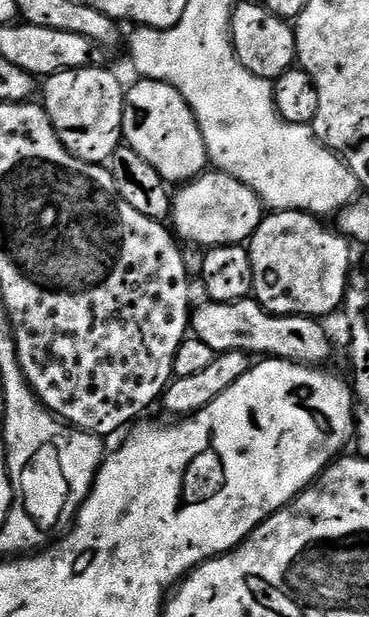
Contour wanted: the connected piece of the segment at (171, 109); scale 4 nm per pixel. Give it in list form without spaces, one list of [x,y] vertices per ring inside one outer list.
[[[140,78],[133,86],[127,87],[124,96],[124,133],[122,138],[126,145],[134,148],[134,152],[138,152],[138,156],[142,156],[142,160],[146,160],[146,164],[153,166],[154,172],[162,175],[164,181],[169,184],[190,182],[209,169],[206,140],[202,138],[198,120],[194,116],[190,104],[186,104],[183,96],[165,82]]]

